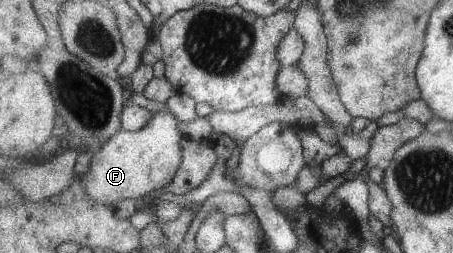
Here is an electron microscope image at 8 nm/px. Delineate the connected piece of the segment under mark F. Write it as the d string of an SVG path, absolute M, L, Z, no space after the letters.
M170 112L154 113L151 122L136 133L121 129L93 154L88 173L82 184L88 195L101 206L112 208L117 200L133 198L137 202L147 200L175 178L182 161L182 140L184 134L179 128L179 120Z

